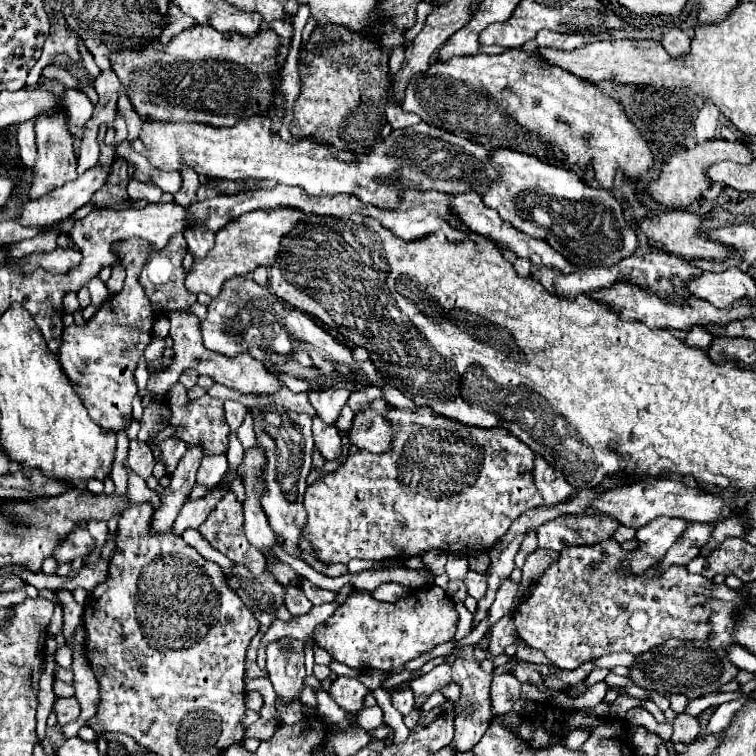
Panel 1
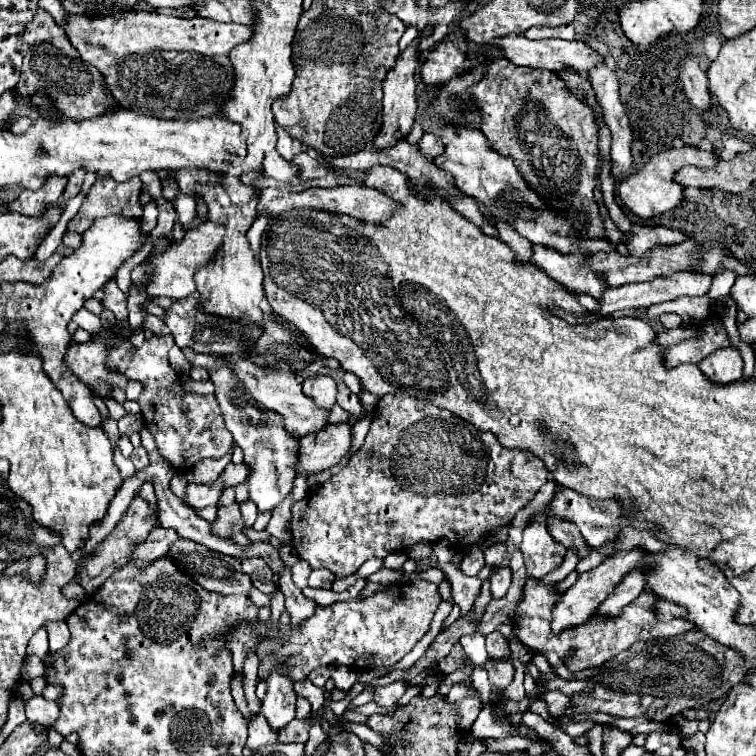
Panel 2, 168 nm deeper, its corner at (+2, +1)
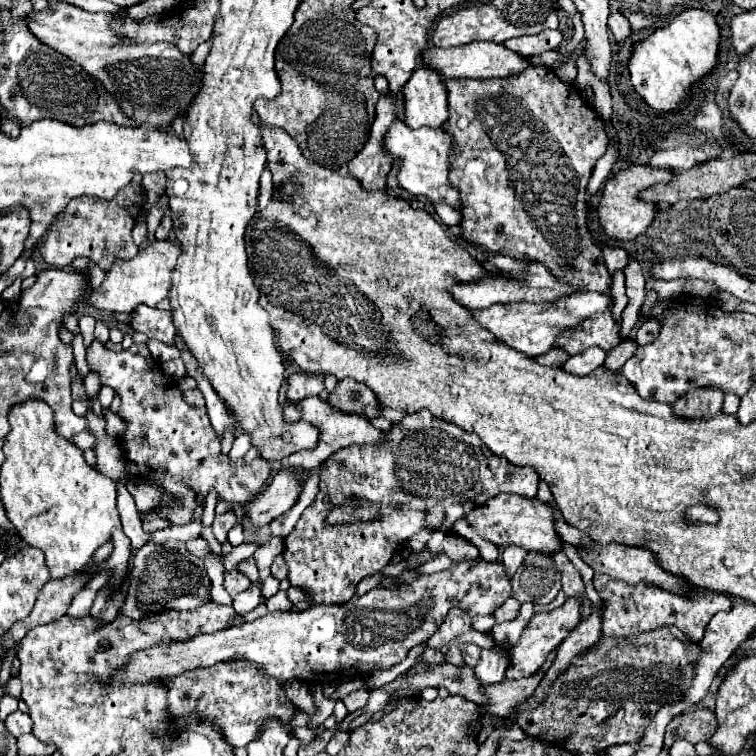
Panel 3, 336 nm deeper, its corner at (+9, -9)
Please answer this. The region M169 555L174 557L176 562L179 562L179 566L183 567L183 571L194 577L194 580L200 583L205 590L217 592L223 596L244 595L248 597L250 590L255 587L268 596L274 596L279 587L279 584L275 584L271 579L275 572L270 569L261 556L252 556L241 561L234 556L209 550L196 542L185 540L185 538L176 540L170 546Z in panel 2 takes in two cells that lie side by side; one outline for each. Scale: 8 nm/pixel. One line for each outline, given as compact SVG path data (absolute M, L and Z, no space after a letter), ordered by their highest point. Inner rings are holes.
M180 538L170 546L169 555L174 557L179 566L183 567L185 573L194 577L196 582L200 583L205 590L217 592L217 594L228 595L244 595L249 596L253 586L250 575L245 574L241 566L241 560L234 556L218 553L214 550L209 550L205 546L201 546L196 542Z
M261 556L242 559L241 566L245 574L250 575L253 586L268 596L274 596L279 584L272 581L275 572L267 565Z

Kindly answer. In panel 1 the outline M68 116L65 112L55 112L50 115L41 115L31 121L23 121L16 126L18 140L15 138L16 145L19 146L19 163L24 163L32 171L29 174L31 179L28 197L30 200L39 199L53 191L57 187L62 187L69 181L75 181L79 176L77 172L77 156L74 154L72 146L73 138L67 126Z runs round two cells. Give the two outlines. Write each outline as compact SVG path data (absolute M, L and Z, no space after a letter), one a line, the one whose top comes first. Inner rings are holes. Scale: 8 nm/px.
M61 111L50 115L41 115L33 120L37 158L33 166L29 168L29 171L32 171L32 175L29 174L31 183L28 197L30 200L39 199L39 197L47 195L49 191L53 191L57 187L62 187L69 181L75 181L79 176L77 172L77 156L74 154L73 138L67 122L68 116Z
M33 120L19 123L15 131L18 131L18 140L15 138L15 143L19 146L19 163L30 168L37 158Z

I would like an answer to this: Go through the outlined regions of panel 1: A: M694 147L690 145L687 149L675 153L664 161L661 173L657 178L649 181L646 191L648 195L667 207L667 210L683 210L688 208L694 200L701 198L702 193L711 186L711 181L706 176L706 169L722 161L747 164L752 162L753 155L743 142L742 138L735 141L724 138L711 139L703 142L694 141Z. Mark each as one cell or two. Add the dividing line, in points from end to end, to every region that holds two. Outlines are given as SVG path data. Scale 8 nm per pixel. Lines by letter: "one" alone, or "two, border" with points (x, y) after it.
A: one

